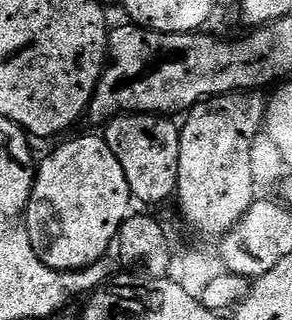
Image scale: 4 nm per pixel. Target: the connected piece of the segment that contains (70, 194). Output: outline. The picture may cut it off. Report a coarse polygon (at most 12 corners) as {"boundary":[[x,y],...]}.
{"boundary":[[105,137],[37,167],[24,229],[44,264],[107,257],[132,195]]}

